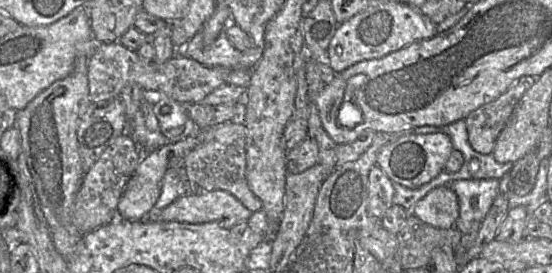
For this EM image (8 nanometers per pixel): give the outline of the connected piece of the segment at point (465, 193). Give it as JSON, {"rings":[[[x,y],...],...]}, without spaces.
{"rings":[[[498,179],[454,180],[448,187],[458,198],[459,217],[454,228],[462,235],[471,232],[473,222],[483,222],[494,200],[500,194]]]}

